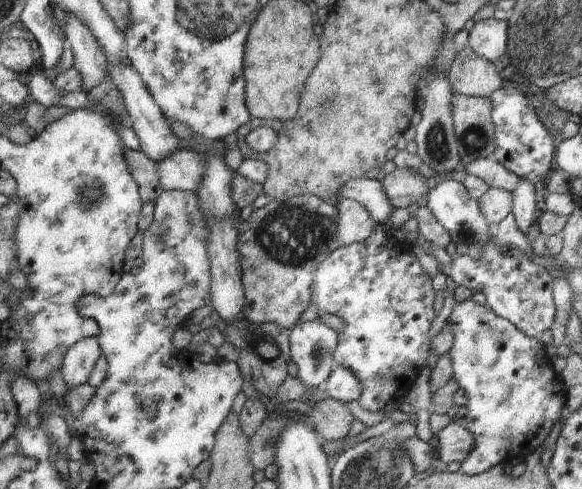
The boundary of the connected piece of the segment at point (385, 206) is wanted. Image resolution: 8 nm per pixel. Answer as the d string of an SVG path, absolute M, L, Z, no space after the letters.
M354 178L354 180L350 180L348 184L344 184L342 188L340 188L340 196L342 198L352 198L352 200L357 200L365 206L371 213L372 218L378 222L378 224L384 224L388 221L388 218L396 214L396 209L391 206L389 203L389 199L386 197L385 189L382 187L381 182L378 182L376 179L369 178Z

